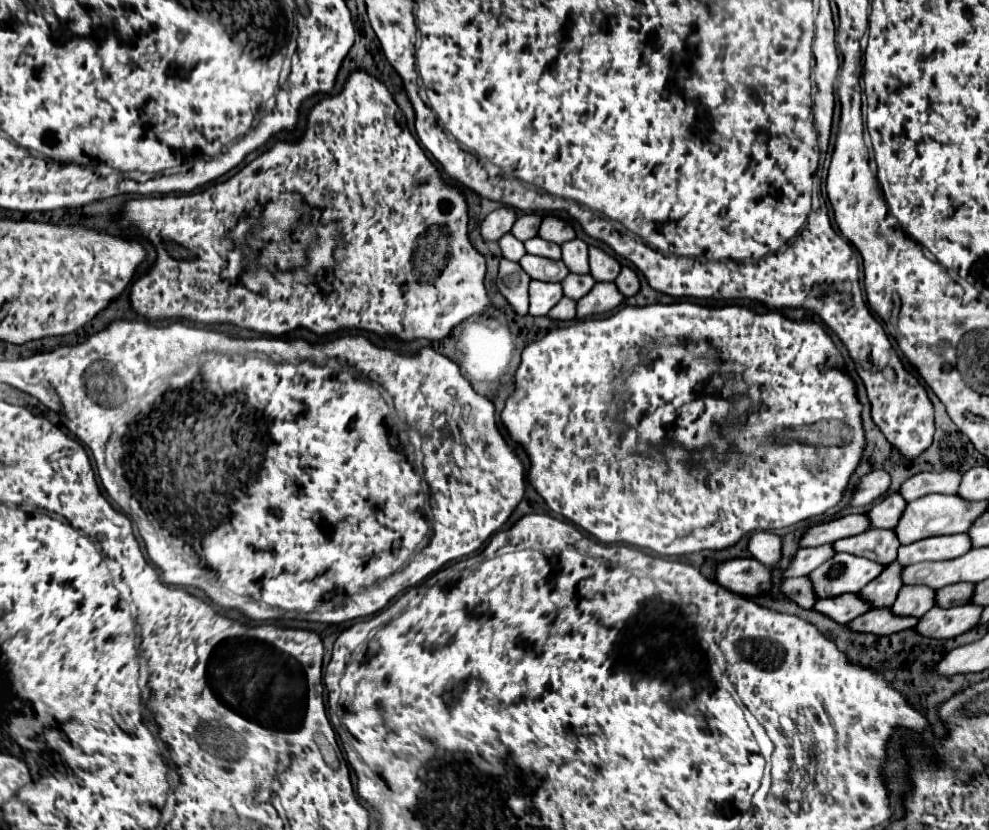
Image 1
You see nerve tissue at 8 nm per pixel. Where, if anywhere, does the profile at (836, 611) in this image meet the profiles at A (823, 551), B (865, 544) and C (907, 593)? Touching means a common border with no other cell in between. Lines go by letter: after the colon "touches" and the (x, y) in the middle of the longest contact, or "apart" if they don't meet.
A: apart
B: apart
C: apart

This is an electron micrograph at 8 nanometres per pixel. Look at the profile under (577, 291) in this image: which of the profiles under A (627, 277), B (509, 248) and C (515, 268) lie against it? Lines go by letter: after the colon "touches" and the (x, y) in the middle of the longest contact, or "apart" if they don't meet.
A: apart
B: apart
C: apart

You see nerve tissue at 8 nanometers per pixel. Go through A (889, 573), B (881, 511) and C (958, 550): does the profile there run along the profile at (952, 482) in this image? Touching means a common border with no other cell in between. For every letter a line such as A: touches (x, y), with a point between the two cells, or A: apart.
A: apart
B: touches (902, 496)
C: apart

